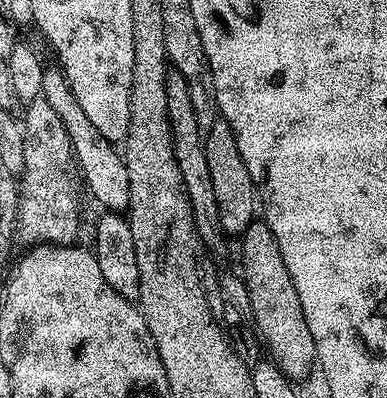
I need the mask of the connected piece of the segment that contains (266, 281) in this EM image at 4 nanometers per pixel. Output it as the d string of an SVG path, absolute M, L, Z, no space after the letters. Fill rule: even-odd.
M263 219L253 220L247 231L240 233L239 241L241 241L239 273L246 285L247 295L250 296L252 324L257 324L256 332L273 362L290 379L305 377L315 369L317 360L315 339L311 339L311 327L307 327L307 319L299 303L299 291L295 291L295 283L291 283L291 274L287 272L287 263L283 263L279 243L275 243L275 235L271 235L271 227Z

